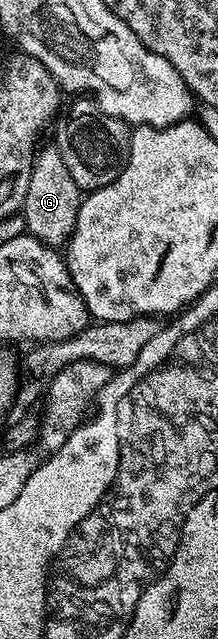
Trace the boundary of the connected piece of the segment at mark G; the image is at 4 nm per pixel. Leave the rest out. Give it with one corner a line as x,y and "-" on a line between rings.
56,145
42,146
34,155
33,168
29,170
27,197
23,208
26,232
51,248
64,248
73,236
82,198
81,187
75,185
75,177
71,177

